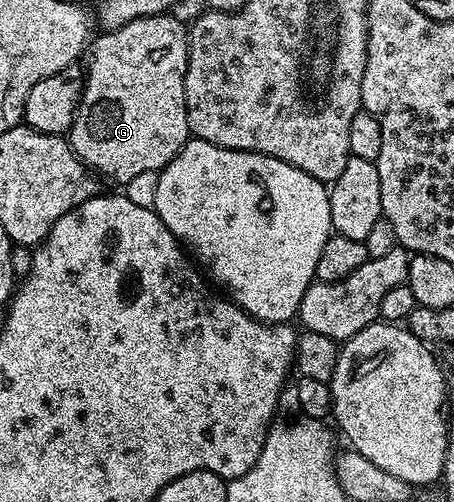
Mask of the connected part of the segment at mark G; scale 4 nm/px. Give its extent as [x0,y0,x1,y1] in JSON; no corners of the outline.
[69,16,189,184]

